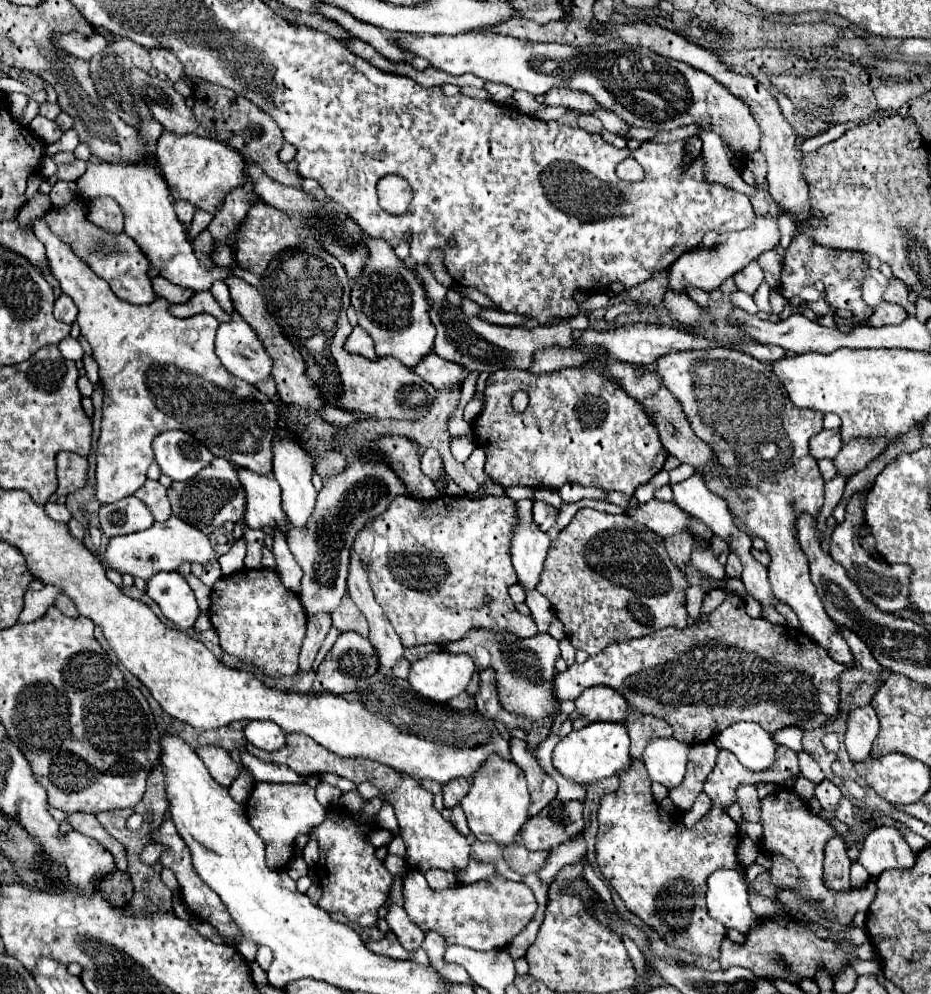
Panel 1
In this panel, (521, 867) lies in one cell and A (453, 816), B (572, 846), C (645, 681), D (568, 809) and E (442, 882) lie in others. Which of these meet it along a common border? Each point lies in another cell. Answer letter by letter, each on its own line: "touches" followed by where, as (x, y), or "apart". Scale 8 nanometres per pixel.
A: apart
B: touches (544, 861)
C: apart
D: touches (531, 849)
E: apart

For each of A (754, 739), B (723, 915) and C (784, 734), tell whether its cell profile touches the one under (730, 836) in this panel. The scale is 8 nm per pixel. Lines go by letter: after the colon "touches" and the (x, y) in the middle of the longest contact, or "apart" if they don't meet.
A: touches (745, 765)
B: touches (705, 895)
C: touches (787, 747)

